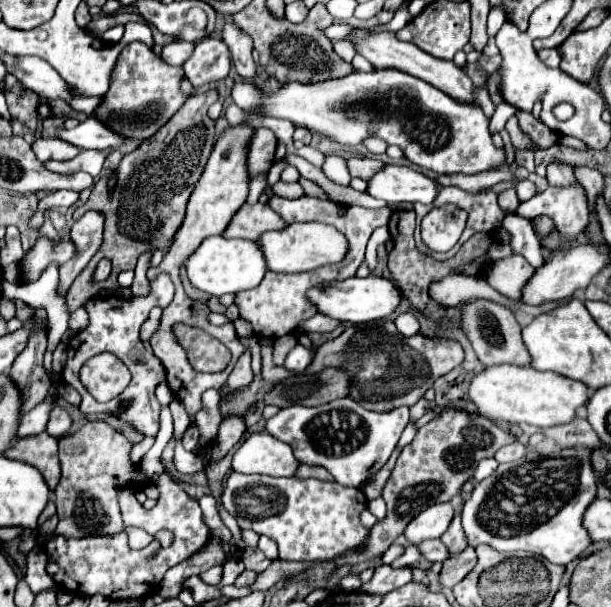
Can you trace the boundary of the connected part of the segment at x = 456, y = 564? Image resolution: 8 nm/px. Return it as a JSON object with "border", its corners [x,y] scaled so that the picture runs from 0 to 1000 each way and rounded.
{"border":[[[764,901],[758,911],[751,911],[751,918],[738,918],[725,928],[718,944],[718,964],[722,967],[748,964],[774,934],[777,934],[777,904]]]}

